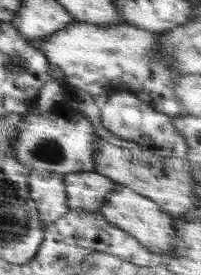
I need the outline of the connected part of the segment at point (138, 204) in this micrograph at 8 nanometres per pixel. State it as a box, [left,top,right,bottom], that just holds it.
[98,184,175,255]

